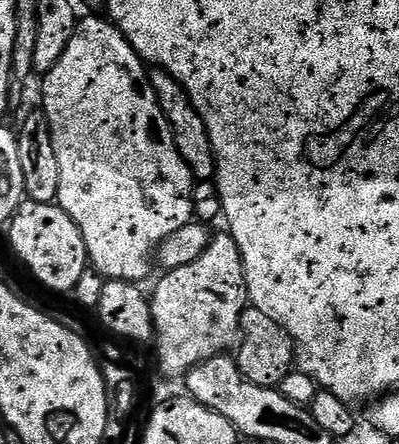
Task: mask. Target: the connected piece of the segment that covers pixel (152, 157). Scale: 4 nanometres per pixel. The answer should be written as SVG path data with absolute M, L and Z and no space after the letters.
M80 16L73 31L73 39L69 39L69 47L65 47L65 55L61 55L61 59L57 59L55 66L42 78L43 105L41 105L41 111L49 119L49 131L53 135L53 151L57 151L57 171L61 171L57 204L60 209L67 212L69 219L73 219L73 223L77 223L77 227L81 231L81 239L85 239L90 268L96 269L107 281L143 283L143 280L151 273L151 265L153 269L153 262L156 260L160 243L169 239L169 235L173 235L173 231L178 231L193 220L191 192L195 190L196 178L191 177L193 169L187 164L187 158L181 156L177 151L177 143L171 125L161 111L148 70L145 71L143 68L145 68L143 58L123 38L123 32L106 16Z

